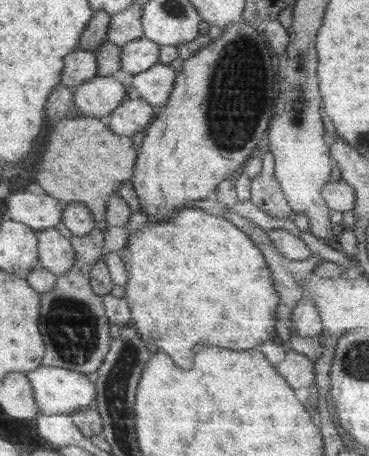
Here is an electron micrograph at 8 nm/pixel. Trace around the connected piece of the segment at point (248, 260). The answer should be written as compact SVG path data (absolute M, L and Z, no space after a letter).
M185 208L171 217L171 219L163 219L163 221L146 222L146 227L142 230L134 232L126 249L121 252L124 257L126 270L129 271L129 281L126 284L126 298L130 302L133 309L133 319L136 321L136 327L140 331L142 337L154 349L169 353L174 357L174 361L178 361L178 365L182 365L184 369L194 369L196 363L196 355L194 355L196 345L199 343L207 343L208 345L218 345L220 348L228 350L254 350L260 349L260 345L277 339L276 329L278 329L278 312L281 307L281 293L277 290L275 277L271 270L269 261L261 247L246 233L240 226L230 221L226 216L214 216L204 209Z

